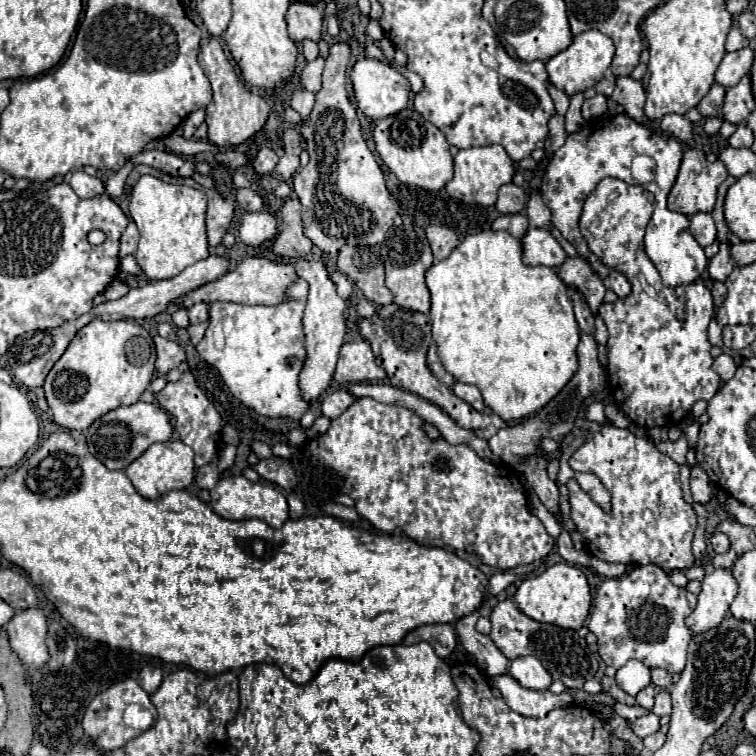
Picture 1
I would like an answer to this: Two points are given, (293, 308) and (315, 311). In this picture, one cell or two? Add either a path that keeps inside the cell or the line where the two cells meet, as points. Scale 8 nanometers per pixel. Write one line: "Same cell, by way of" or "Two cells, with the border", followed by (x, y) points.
Two cells, with the border (297, 277), (304, 278), (310, 285), (302, 320), (305, 336), (305, 360), (299, 373), (298, 384), (300, 390)

